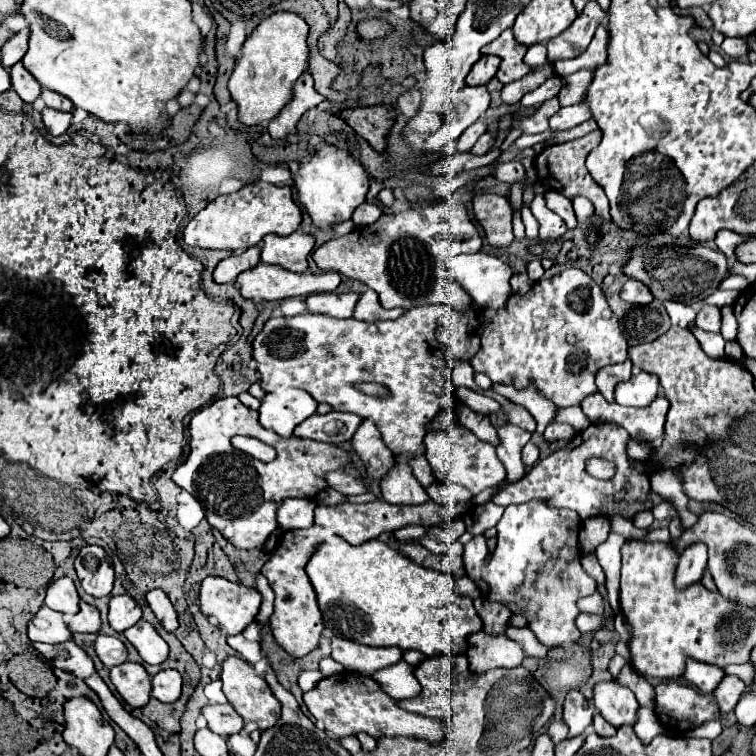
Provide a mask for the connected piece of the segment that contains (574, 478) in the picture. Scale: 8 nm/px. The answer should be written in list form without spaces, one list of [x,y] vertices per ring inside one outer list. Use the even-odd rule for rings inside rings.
[[[615,422],[591,424],[587,430],[577,432],[575,438],[565,448],[555,450],[551,456],[547,456],[545,460],[535,464],[525,474],[523,480],[519,480],[515,484],[501,486],[493,494],[491,502],[499,504],[499,506],[509,506],[509,504],[521,504],[521,502],[531,500],[531,498],[543,498],[543,500],[547,500],[547,504],[553,504],[557,508],[561,506],[561,508],[575,510],[581,520],[591,518],[591,516],[599,516],[599,514],[609,516],[609,518],[613,514],[633,518],[637,512],[651,510],[653,506],[657,506],[665,498],[657,496],[651,490],[647,472],[641,468],[641,464],[637,464],[635,460],[631,460],[627,456],[627,442],[631,442],[629,432]],[[593,456],[613,460],[617,464],[615,478],[597,480],[597,478],[589,476],[585,472],[585,462]]]

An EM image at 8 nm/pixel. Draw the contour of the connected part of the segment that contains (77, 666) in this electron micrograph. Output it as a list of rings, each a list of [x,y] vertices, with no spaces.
[[[69,642],[69,644],[59,644],[59,646],[53,646],[53,644],[33,644],[41,656],[53,664],[53,668],[57,670],[65,670],[65,672],[71,672],[75,674],[77,678],[89,678],[93,676],[97,670],[95,670],[95,664],[93,660],[85,654],[83,648],[79,648],[77,644]]]

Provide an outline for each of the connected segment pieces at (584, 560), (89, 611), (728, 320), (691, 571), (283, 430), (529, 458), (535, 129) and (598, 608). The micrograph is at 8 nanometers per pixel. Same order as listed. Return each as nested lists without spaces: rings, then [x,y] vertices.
[[[594,553],[585,554],[581,557],[581,565],[587,572],[589,576],[593,576],[599,584],[605,584],[605,574],[603,574],[603,568],[599,566],[597,558]]]
[[[81,602],[81,610],[69,620],[69,626],[73,632],[93,632],[97,634],[101,628],[101,618],[99,610],[87,602]]]
[[[723,306],[723,326],[721,326],[721,334],[727,342],[735,342],[739,334],[739,326],[737,326],[737,320],[733,316],[733,310],[729,306]]]
[[[695,542],[681,552],[681,560],[677,566],[677,584],[685,588],[685,584],[693,584],[693,580],[701,580],[703,570],[707,566],[707,544]]]
[[[305,390],[269,392],[261,400],[259,422],[281,436],[291,436],[295,426],[317,412],[317,400]]]
[[[529,442],[529,444],[523,448],[523,460],[525,460],[527,468],[531,468],[531,466],[537,462],[537,458],[539,458],[539,448],[537,448],[533,442]]]
[[[551,98],[547,100],[539,112],[533,112],[533,116],[529,116],[529,108],[519,108],[519,112],[525,112],[525,120],[521,120],[521,130],[525,134],[541,134],[545,130],[549,130],[549,118],[553,116],[553,112],[557,112],[561,106],[559,106],[559,100],[557,98]]]
[[[599,592],[587,596],[587,598],[581,598],[579,600],[579,610],[585,612],[585,614],[595,614],[595,616],[601,616],[603,614],[603,598]]]

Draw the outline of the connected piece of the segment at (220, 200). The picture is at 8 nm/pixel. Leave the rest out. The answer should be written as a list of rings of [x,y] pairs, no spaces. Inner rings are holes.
[[[267,182],[245,184],[239,192],[217,196],[209,202],[185,228],[183,238],[189,246],[211,250],[247,250],[263,240],[265,234],[289,236],[303,220],[301,208],[293,202],[289,186],[273,186]]]

